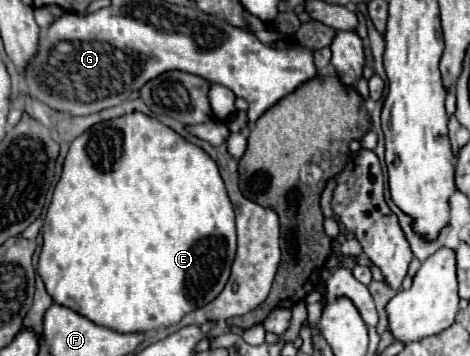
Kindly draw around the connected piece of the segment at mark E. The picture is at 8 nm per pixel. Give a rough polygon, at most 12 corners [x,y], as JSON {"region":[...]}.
{"region":[[141,112],[73,140],[37,272],[123,334],[227,284],[215,162]]}

